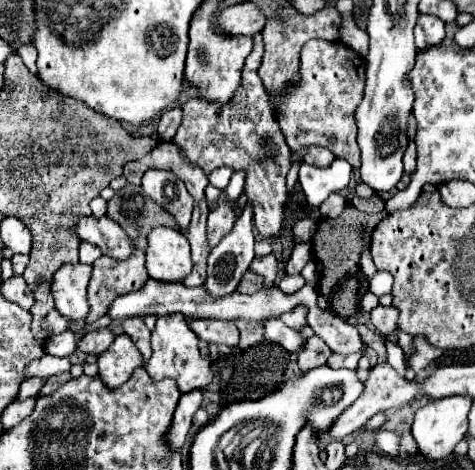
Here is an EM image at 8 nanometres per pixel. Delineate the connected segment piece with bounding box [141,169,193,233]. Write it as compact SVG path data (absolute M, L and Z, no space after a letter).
M149 169L143 175L141 187L145 195L149 195L159 207L175 217L183 233L189 231L193 199L185 189L185 183L175 173L163 169Z

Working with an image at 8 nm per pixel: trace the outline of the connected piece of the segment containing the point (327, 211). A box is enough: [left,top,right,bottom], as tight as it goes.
[319,193,345,219]

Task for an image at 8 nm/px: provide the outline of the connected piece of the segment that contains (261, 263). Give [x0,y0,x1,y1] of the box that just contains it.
[249,254,278,289]

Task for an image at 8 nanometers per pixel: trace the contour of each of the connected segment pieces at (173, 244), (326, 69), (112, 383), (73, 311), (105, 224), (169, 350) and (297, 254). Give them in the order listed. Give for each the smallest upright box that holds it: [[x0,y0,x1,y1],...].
[[147,227,191,281],[271,39,365,169],[97,333,143,389],[51,263,91,323],[75,217,133,259],[147,315,213,393],[287,243,313,275]]

